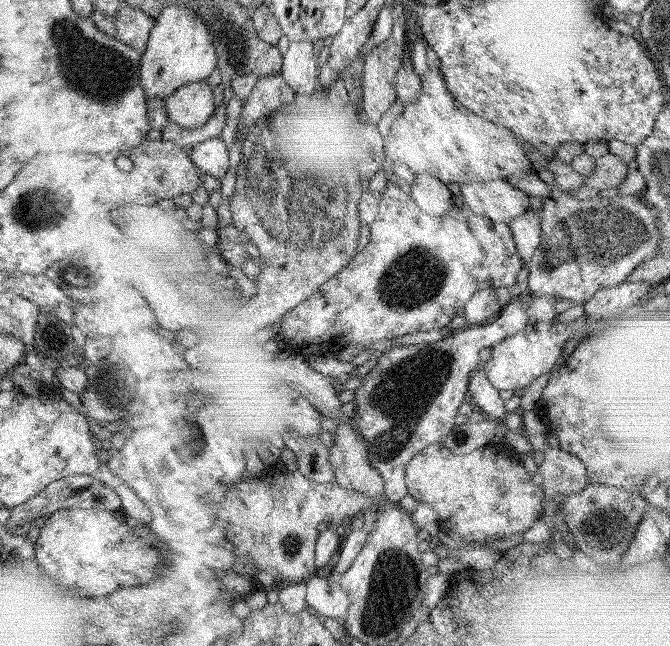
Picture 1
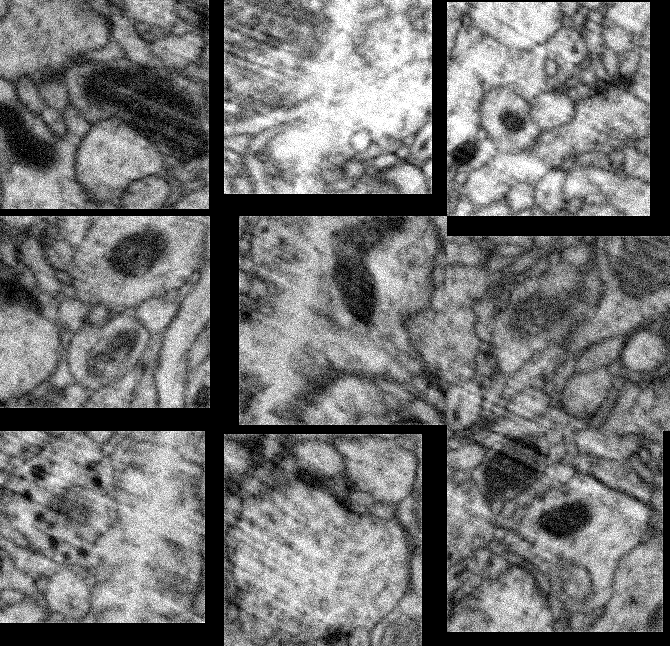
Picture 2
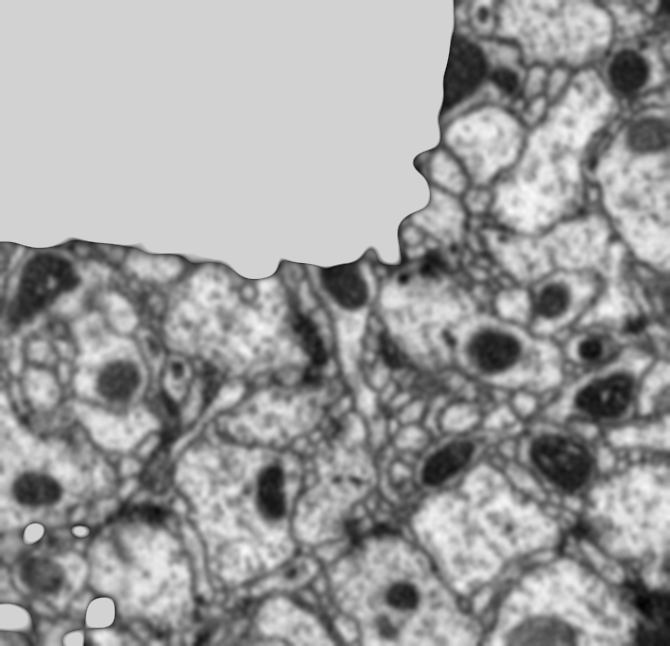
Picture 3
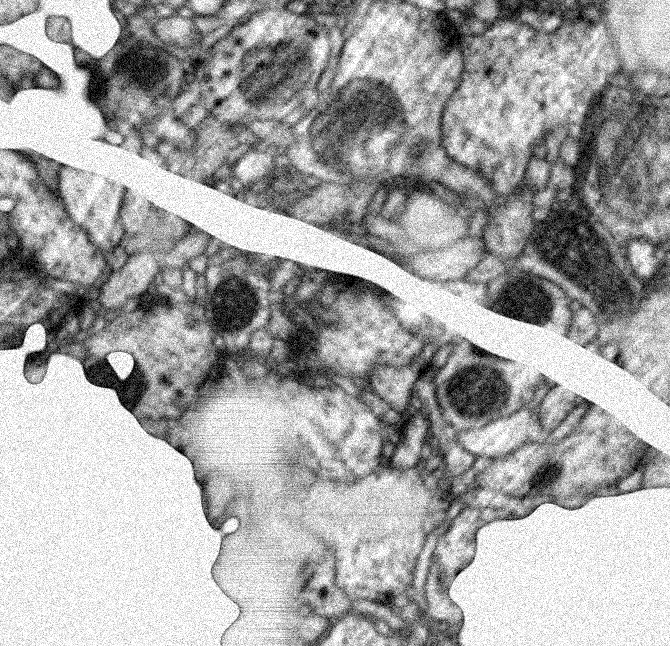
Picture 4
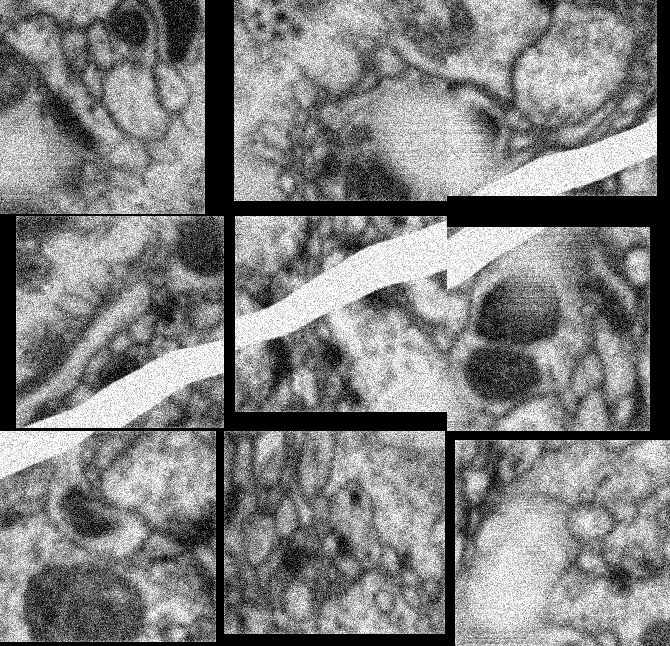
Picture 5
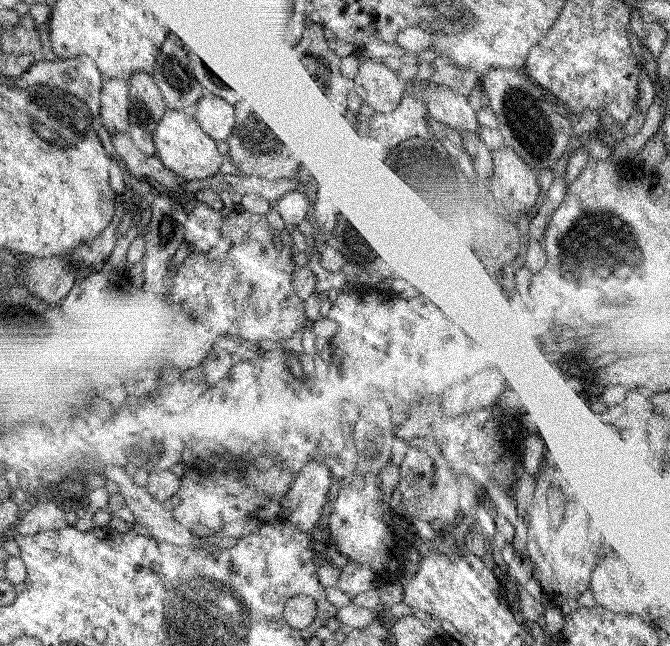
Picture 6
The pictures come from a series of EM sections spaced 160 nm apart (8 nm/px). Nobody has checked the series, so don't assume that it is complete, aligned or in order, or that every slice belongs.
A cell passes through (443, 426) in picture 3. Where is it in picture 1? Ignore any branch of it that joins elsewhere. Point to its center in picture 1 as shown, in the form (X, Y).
(302, 193)

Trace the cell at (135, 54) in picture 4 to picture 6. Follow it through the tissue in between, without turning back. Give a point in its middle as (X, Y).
(175, 77)

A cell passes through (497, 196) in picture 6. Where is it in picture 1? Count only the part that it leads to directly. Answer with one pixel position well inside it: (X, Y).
(498, 202)

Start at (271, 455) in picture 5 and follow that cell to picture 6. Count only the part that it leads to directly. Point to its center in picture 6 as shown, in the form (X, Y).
(214, 618)

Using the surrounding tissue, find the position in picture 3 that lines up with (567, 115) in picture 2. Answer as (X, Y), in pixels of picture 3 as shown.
(479, 307)

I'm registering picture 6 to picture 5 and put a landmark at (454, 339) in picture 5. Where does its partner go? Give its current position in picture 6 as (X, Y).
(546, 268)

